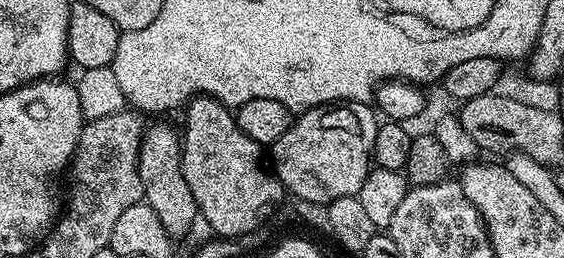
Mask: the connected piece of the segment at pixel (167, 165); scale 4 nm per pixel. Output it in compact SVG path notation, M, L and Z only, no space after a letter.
M155 123L144 130L139 146L139 176L145 202L153 209L153 213L157 213L161 225L165 225L165 231L173 237L189 234L200 214L197 201L193 193L189 193L189 184L185 182L181 135L176 128L174 131L163 123Z

